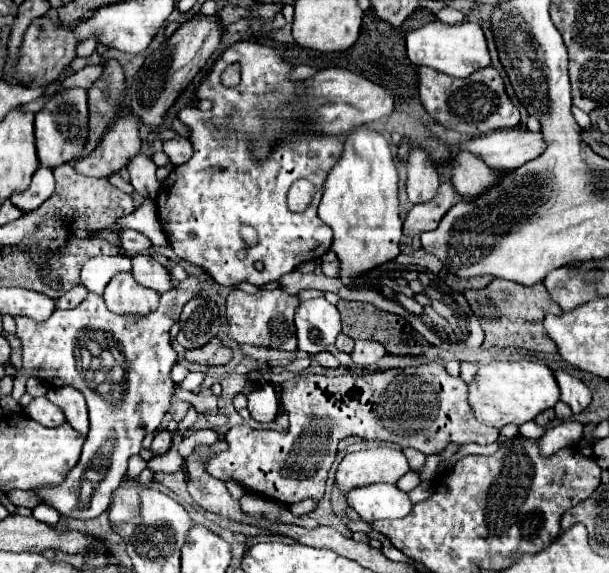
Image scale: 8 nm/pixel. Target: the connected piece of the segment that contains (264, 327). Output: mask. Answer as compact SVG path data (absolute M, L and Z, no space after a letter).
M232 289L226 301L226 313L230 323L230 335L236 343L248 345L266 345L284 351L294 351L296 345L296 329L294 329L294 311L300 305L298 297L286 293L284 289L268 291L260 289L256 295L244 293L240 289Z

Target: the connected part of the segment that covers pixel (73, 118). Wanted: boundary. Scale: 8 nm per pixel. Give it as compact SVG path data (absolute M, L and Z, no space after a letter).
M70 87L70 89L62 89L56 95L52 95L44 109L36 113L36 151L38 151L38 159L42 167L56 167L62 163L72 161L80 149L84 147L86 139L88 139L88 97L86 97L86 89L80 87Z

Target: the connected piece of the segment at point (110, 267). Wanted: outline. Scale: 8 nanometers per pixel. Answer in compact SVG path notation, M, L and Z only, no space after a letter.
M98 255L98 257L92 257L92 259L88 259L84 263L80 281L88 291L94 291L94 293L102 295L104 287L108 285L108 281L116 273L130 271L130 269L132 269L132 265L130 265L130 257L128 255L116 255L116 257Z

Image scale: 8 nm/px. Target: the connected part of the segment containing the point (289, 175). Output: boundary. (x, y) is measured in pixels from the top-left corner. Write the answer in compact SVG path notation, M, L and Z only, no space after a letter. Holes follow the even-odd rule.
M234 43L196 91L196 99L212 101L212 109L200 113L192 106L178 113L178 119L190 129L188 139L194 155L174 167L164 179L156 197L158 221L180 259L204 267L214 281L226 287L236 287L242 281L262 287L278 281L282 275L294 271L298 263L320 259L332 245L332 229L320 221L316 209L324 177L342 153L342 139L318 131L290 131L272 145L272 151L262 161L254 159L252 141L248 139L248 135L260 137L266 125L278 123L284 109L300 105L298 93L304 89L304 83L288 79L292 69L276 47ZM232 63L240 65L242 83L238 87L224 87L220 75ZM298 179L308 179L316 187L316 195L302 213L290 211L286 203L290 185ZM246 225L258 231L258 243L252 247L240 235L240 229ZM256 261L264 265L262 271L254 267Z

